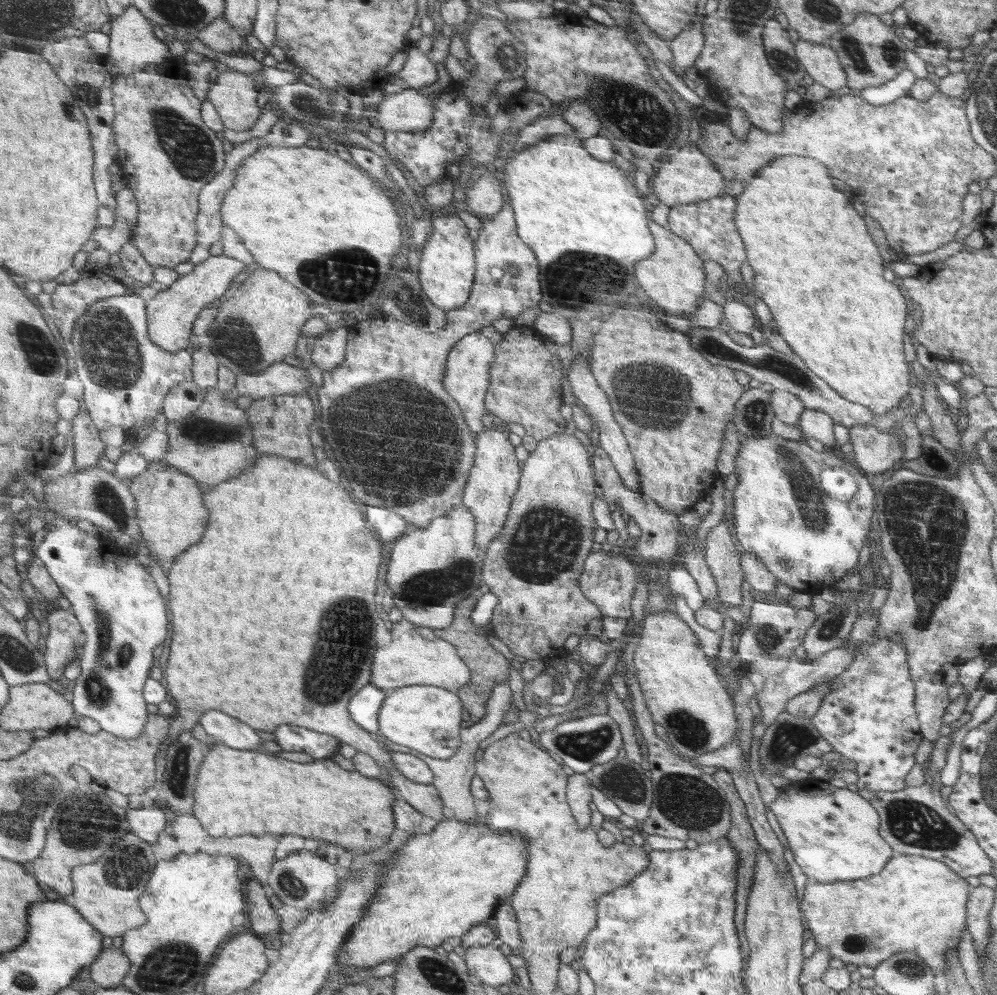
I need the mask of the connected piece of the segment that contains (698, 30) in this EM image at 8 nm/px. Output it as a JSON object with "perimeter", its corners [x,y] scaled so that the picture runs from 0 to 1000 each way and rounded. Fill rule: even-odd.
{"perimeter":[[[698,19],[696,24],[690,24],[682,35],[670,42],[676,60],[673,68],[677,75],[685,76],[687,70],[697,66],[697,60],[705,49],[707,36],[705,35],[705,20]]]}

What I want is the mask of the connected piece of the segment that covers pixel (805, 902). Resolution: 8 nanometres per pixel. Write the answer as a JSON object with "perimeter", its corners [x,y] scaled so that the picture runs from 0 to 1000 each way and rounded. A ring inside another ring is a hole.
{"perimeter":[[[897,859],[894,864],[895,868],[882,876],[883,880],[830,888],[810,885],[802,913],[809,922],[812,941],[816,941],[818,951],[830,954],[835,963],[844,965],[851,972],[871,970],[878,973],[896,960],[917,956],[939,981],[946,980],[951,973],[950,957],[962,955],[964,939],[969,934],[969,911],[975,891],[946,865],[914,859]]]}

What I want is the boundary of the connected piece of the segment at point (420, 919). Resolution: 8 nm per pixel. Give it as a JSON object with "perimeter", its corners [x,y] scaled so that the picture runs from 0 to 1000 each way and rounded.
{"perimeter":[[[479,821],[469,827],[449,822],[439,827],[430,838],[414,839],[384,876],[381,892],[368,909],[368,918],[364,919],[364,924],[355,931],[340,955],[338,971],[355,971],[361,975],[372,974],[388,966],[399,967],[402,961],[422,950],[437,954],[449,943],[461,943],[471,933],[488,929],[488,925],[495,921],[496,913],[502,908],[510,907],[525,886],[530,878],[529,870],[530,849],[526,840],[493,834],[488,826],[480,826]]]}

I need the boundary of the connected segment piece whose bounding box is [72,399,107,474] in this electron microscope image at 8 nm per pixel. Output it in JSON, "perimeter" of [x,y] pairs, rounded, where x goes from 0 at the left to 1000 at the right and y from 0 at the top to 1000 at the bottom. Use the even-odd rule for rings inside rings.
{"perimeter":[[[82,402],[82,416],[78,417],[73,423],[73,434],[75,442],[75,468],[72,474],[82,473],[87,468],[96,468],[106,454],[107,446],[101,439],[101,432],[94,424],[89,410]]]}

